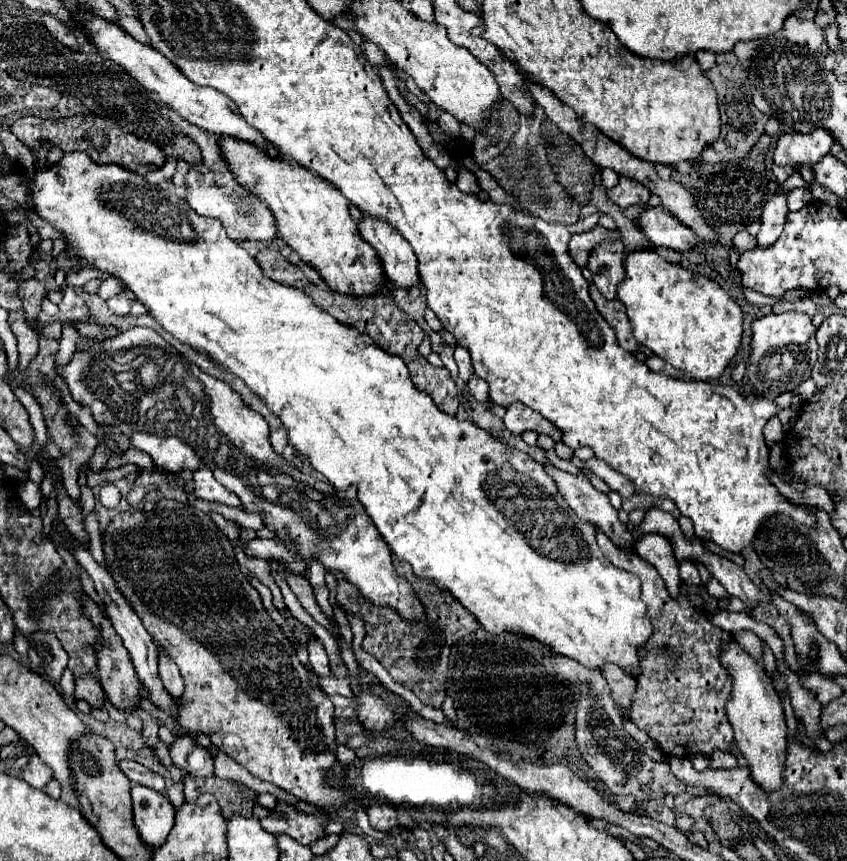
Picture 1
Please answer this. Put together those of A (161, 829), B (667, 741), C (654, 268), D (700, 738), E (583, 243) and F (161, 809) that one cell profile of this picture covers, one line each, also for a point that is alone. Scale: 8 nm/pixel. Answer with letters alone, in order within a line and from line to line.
A F
B D
C
E

